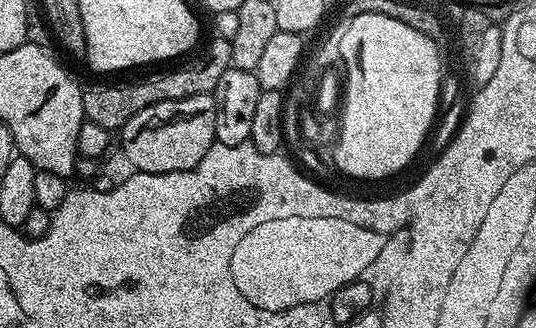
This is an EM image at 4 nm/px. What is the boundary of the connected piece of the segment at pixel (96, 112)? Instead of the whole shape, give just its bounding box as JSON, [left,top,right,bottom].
[81,37,233,133]

